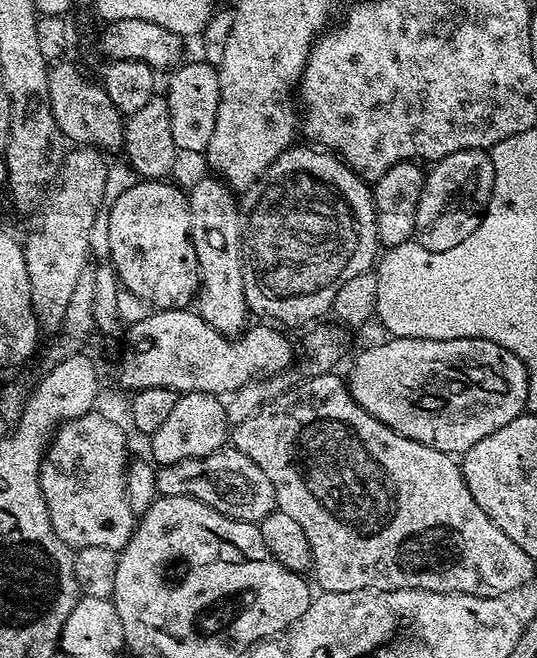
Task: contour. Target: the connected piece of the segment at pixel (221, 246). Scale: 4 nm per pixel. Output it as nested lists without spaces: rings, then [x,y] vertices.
[[[207,175],[186,192],[192,245],[196,264],[200,267],[200,286],[194,308],[211,328],[223,336],[236,338],[245,331],[250,317],[244,281],[246,252],[242,247],[242,212],[240,216],[232,189],[215,175]]]

